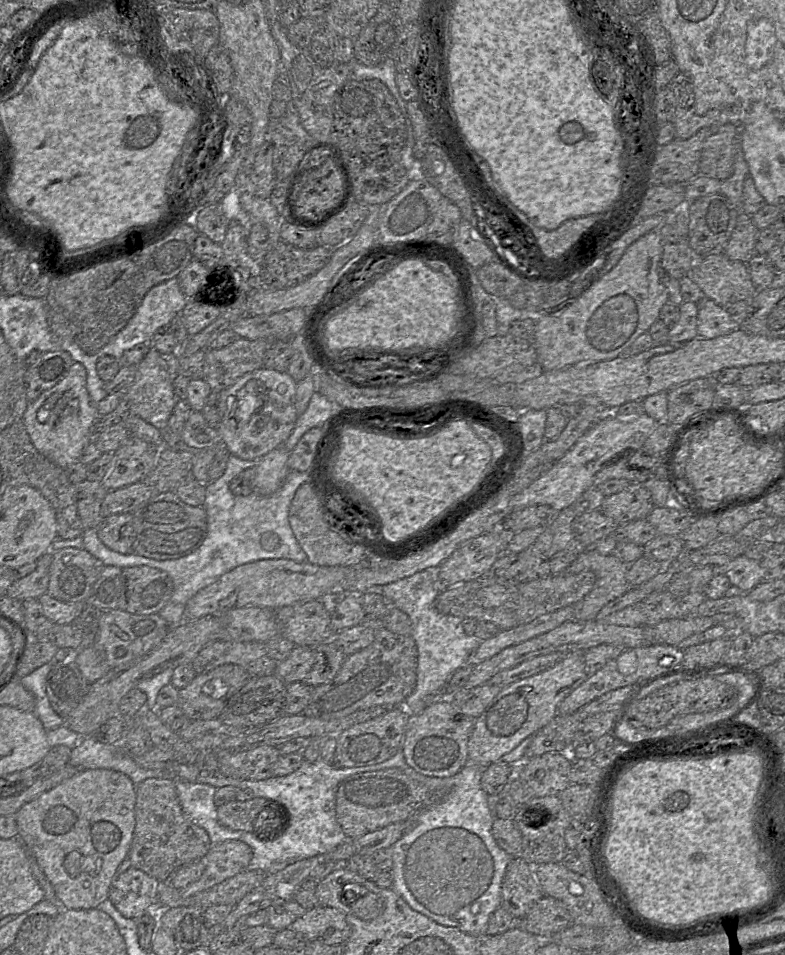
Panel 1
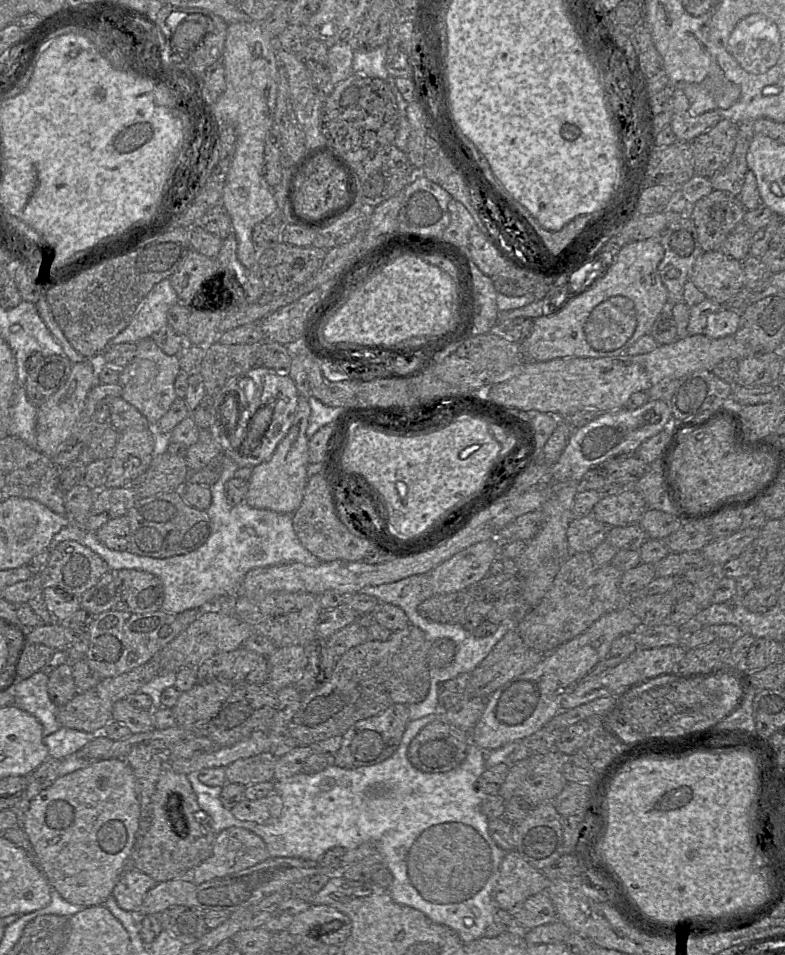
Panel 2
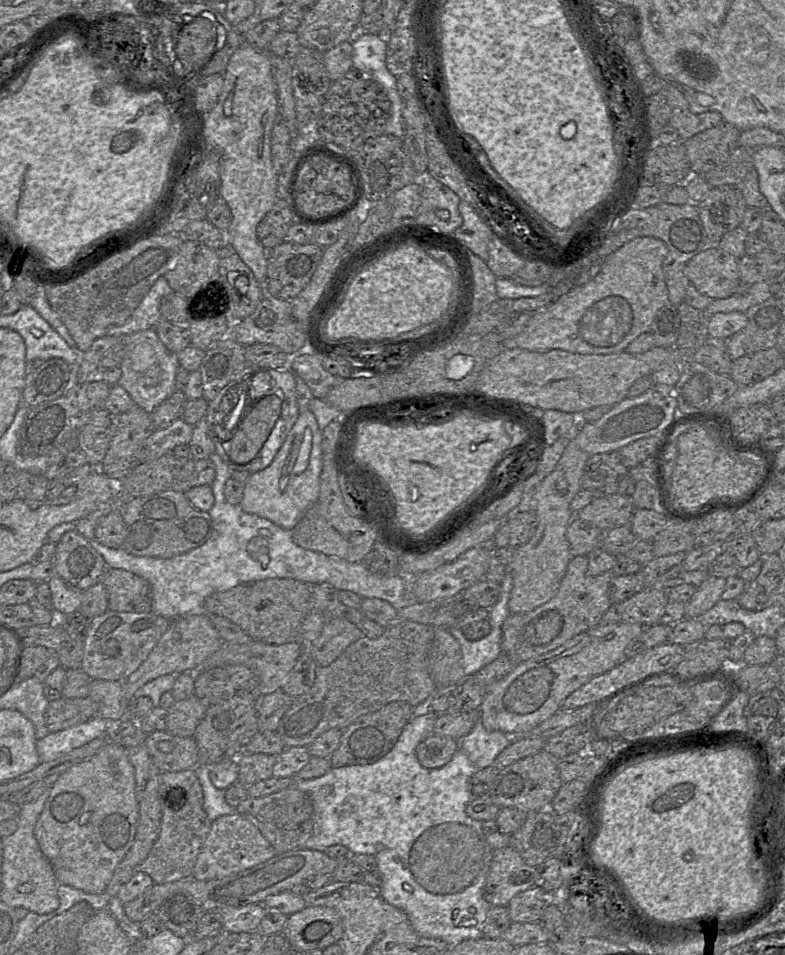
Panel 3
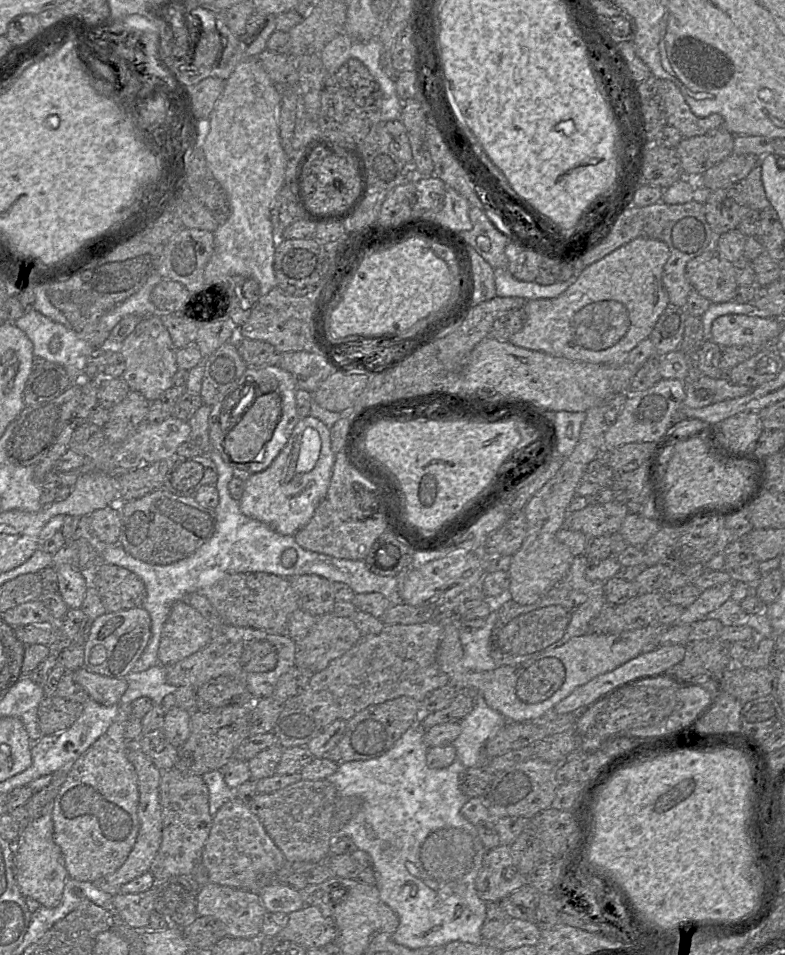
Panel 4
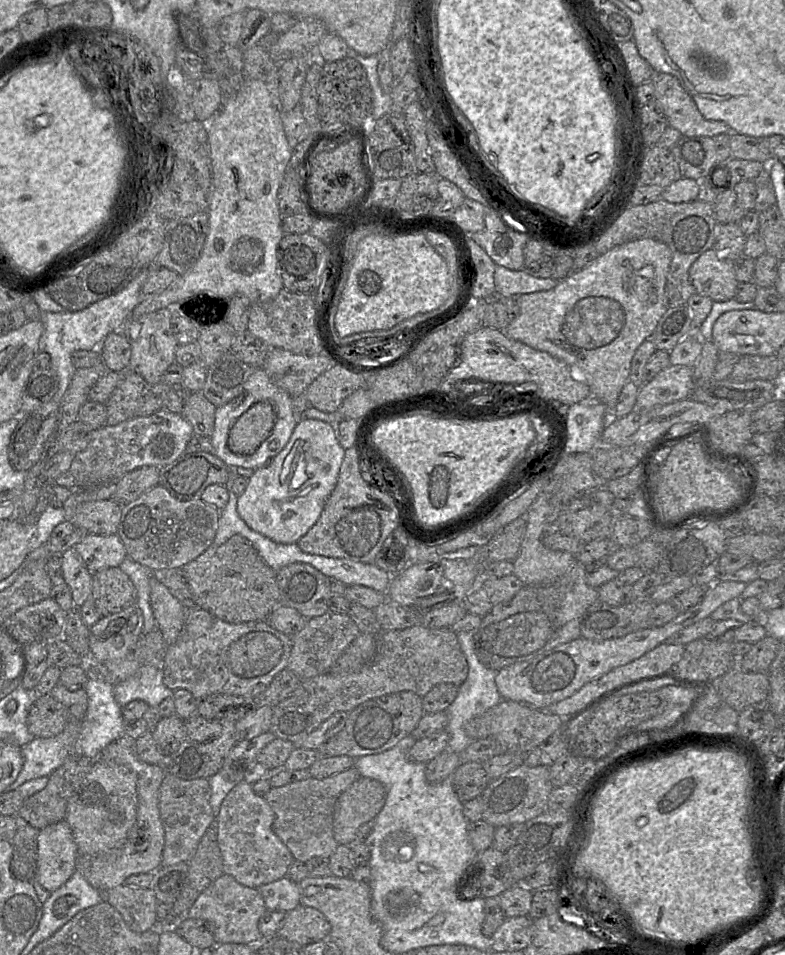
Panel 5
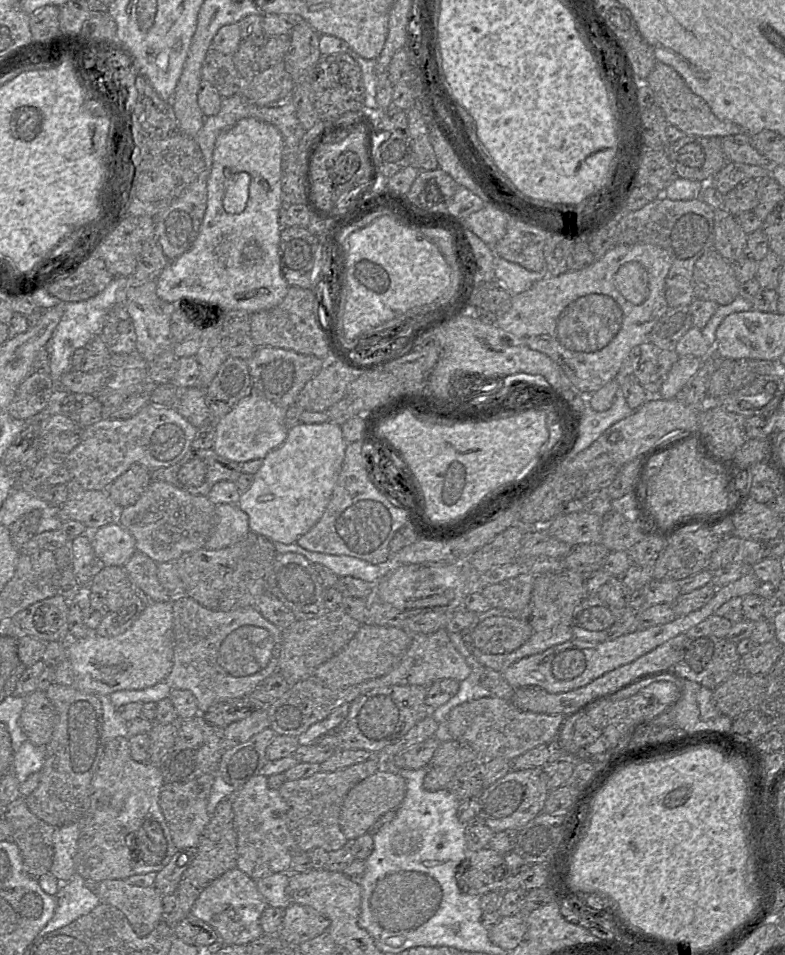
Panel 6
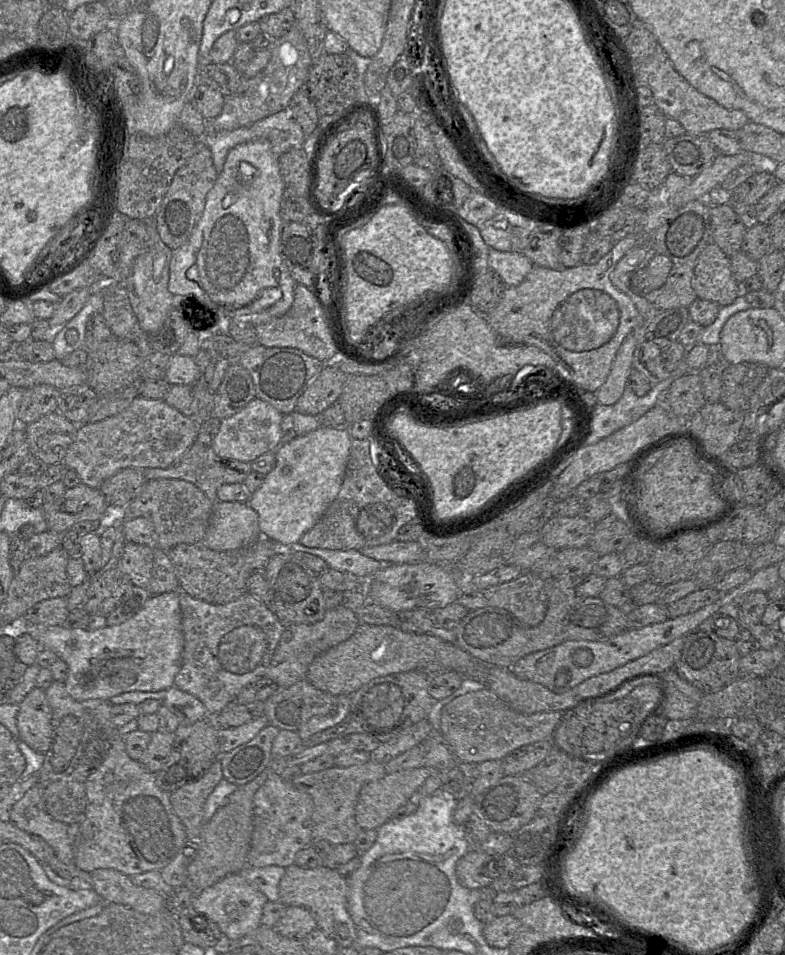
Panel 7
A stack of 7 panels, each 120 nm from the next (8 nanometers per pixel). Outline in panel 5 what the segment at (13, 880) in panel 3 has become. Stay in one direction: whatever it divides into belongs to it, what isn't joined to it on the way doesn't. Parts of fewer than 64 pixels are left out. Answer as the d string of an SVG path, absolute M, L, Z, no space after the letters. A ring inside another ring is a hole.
M65 820L40 829L37 845L34 881L51 893L68 881L75 872L78 848Z

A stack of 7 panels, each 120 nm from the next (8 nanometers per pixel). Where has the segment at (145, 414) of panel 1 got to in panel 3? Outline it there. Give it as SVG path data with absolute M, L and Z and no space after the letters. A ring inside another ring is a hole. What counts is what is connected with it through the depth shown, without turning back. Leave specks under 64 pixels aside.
M155 329L141 330L120 340L124 346L124 358L120 364L122 375L118 385L128 392L138 407L151 414L177 391L176 376L180 369L178 353L163 344Z

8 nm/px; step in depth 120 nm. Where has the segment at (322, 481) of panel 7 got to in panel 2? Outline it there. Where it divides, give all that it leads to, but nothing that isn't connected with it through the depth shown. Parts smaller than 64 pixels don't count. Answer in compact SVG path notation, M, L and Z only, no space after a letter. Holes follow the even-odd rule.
M299 396L296 414L287 435L279 442L269 460L252 468L245 499L245 503L250 507L267 509L281 514L293 514L299 508L308 480L309 439L306 435L306 429L309 425L310 413L308 399Z

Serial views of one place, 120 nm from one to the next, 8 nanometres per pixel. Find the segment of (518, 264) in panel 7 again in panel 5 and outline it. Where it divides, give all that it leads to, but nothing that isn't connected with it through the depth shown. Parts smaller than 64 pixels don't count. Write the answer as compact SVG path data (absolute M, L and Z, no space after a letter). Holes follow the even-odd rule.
M496 265L494 281L498 293L510 296L550 290L558 283L551 277L538 278L525 270L511 270L499 265Z

